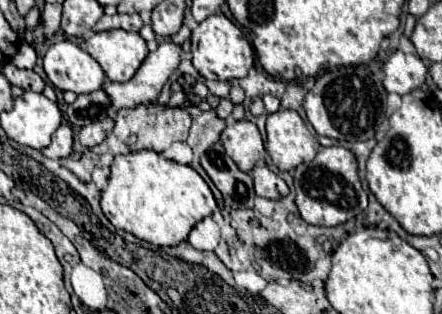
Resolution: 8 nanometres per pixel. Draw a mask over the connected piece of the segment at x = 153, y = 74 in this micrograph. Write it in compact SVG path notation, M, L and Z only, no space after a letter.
M172 42L160 44L142 62L140 70L128 82L108 82L104 90L108 92L114 108L134 108L142 102L156 100L162 86L168 82L170 74L180 64L180 46Z

